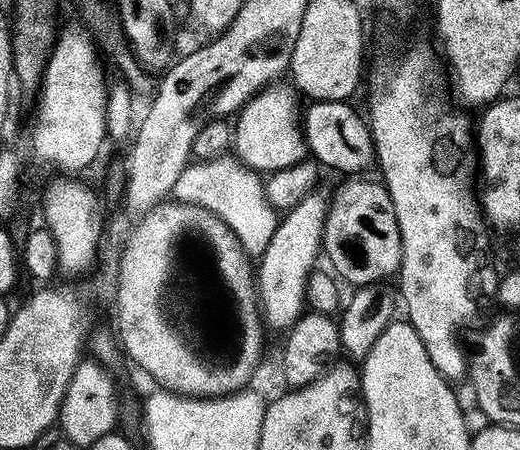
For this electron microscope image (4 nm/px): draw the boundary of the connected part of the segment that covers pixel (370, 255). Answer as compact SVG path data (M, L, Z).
M350 176L343 182L346 183L328 202L322 233L324 258L330 261L329 269L343 283L351 282L354 288L377 287L402 269L402 241L400 224L396 224L396 208L381 181L369 182L366 176Z

